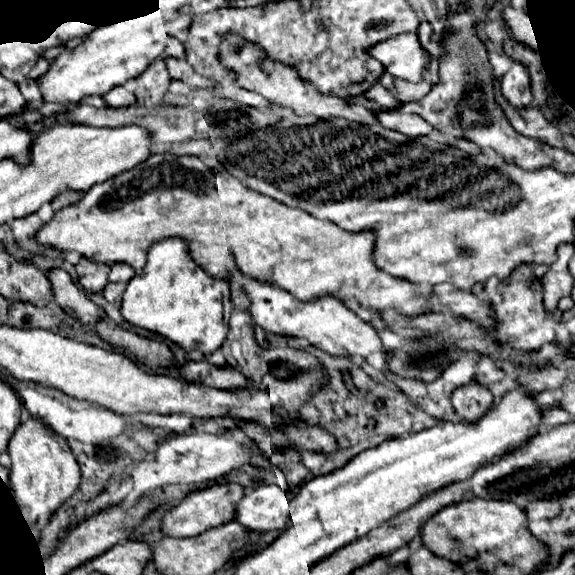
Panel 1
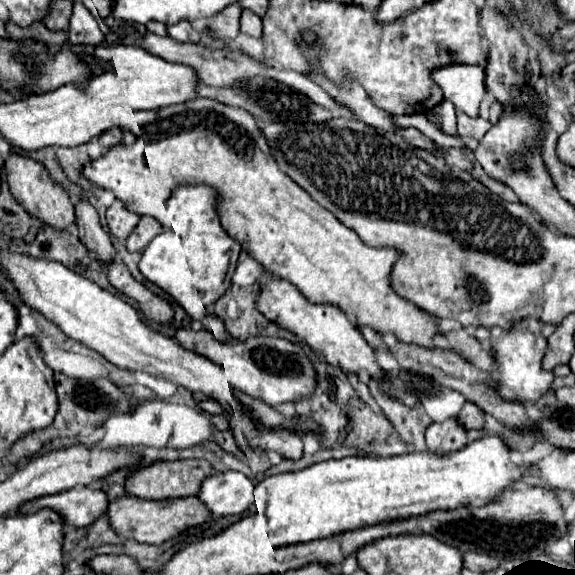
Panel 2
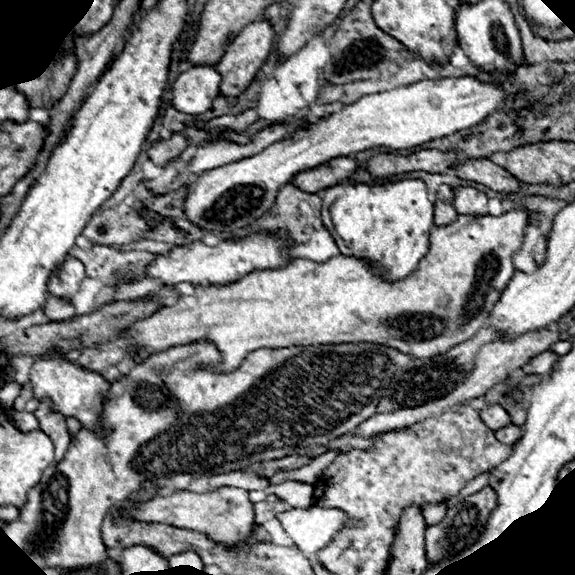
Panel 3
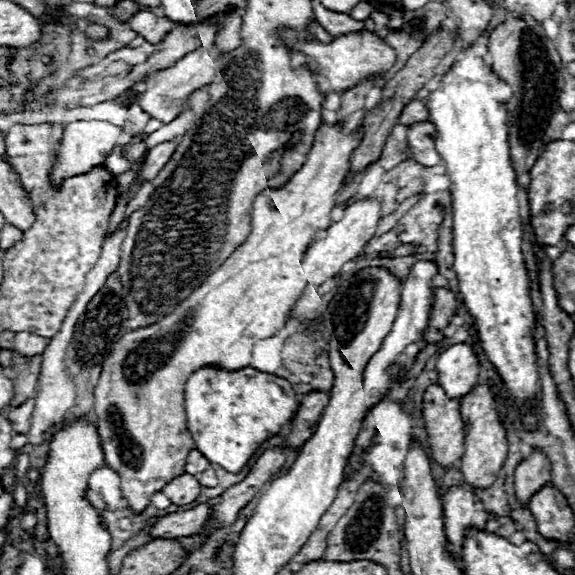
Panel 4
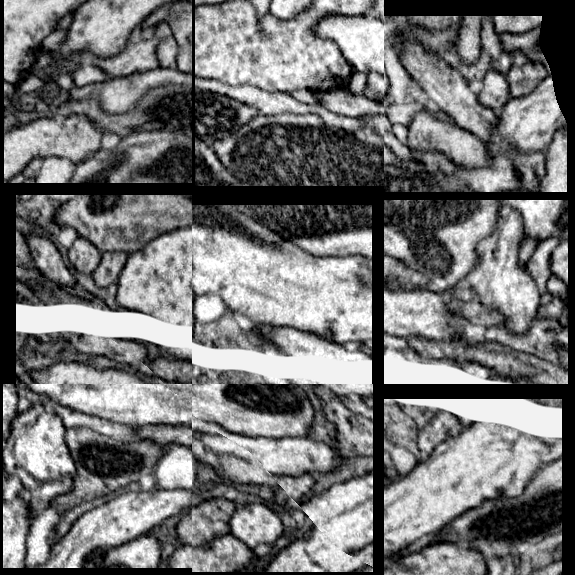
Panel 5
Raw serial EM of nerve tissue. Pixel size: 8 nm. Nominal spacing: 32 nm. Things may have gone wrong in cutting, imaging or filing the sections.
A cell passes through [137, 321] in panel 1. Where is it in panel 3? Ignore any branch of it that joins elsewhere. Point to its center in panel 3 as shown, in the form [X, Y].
[389, 226]

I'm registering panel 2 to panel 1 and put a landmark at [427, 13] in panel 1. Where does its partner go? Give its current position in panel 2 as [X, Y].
[502, 55]

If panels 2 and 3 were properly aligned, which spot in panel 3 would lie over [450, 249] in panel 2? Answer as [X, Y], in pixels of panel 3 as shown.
[197, 406]

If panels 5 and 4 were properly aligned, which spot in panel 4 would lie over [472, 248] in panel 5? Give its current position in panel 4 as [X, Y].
[291, 76]

